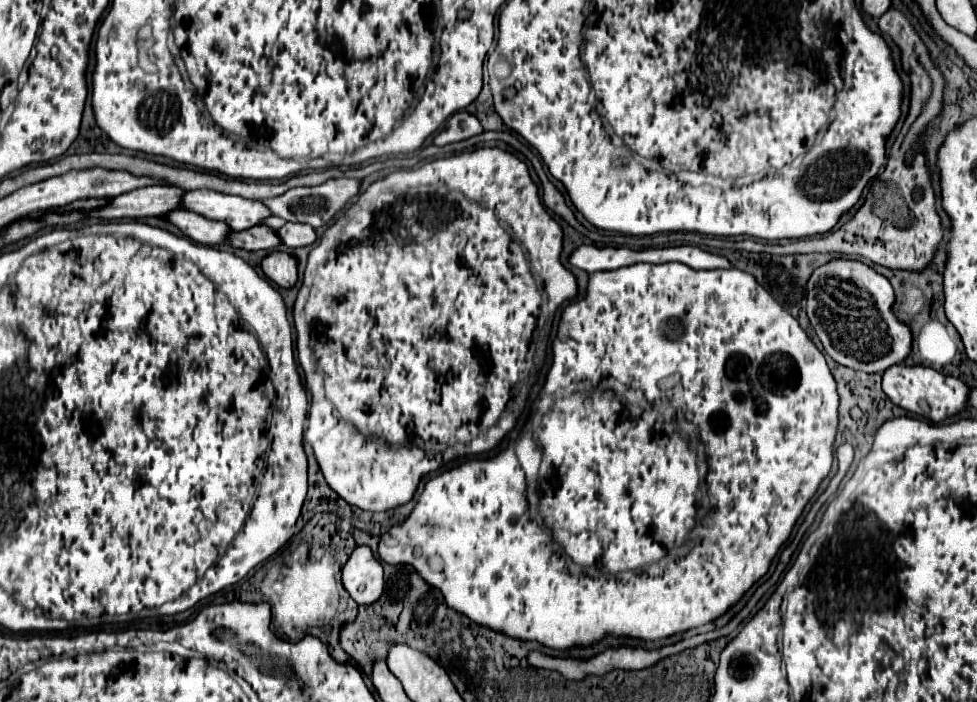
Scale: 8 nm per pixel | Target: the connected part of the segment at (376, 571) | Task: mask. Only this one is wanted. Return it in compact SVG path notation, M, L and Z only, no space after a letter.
M356 547L342 569L342 585L358 605L376 603L382 595L384 573L370 547Z

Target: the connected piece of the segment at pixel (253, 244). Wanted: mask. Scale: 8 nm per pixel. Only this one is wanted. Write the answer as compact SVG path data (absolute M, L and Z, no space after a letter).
M260 225L260 227L254 227L254 229L246 229L242 233L232 231L228 243L232 247L240 247L240 249L246 249L246 251L260 251L260 249L274 249L282 241L280 241L280 237L274 229Z

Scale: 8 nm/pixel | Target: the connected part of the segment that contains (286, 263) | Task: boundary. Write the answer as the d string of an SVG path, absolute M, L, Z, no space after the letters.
M272 251L262 261L262 271L270 281L274 281L278 287L284 289L294 287L298 281L298 263L292 255L284 251Z

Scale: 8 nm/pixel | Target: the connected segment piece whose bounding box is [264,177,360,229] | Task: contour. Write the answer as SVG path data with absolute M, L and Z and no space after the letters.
M342 177L342 179L330 179L328 183L322 183L318 187L294 187L280 197L266 199L264 205L276 217L282 217L282 219L292 221L292 223L308 223L314 229L318 229L318 227L328 225L338 213L342 213L358 193L360 193L360 181Z

